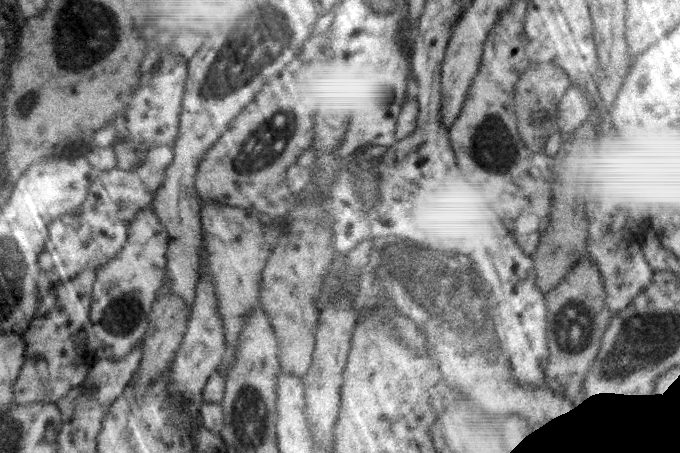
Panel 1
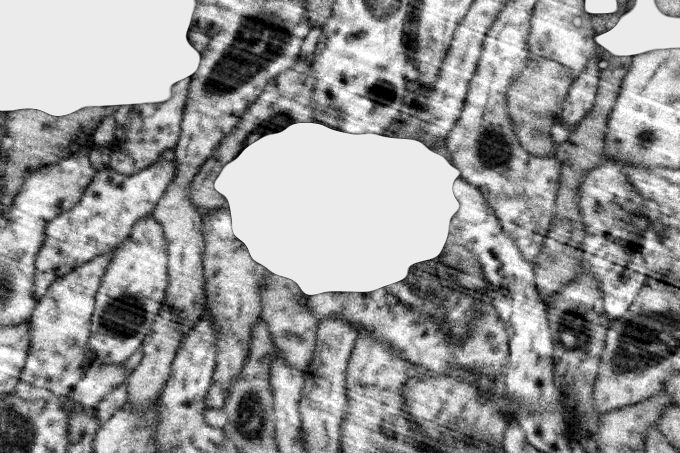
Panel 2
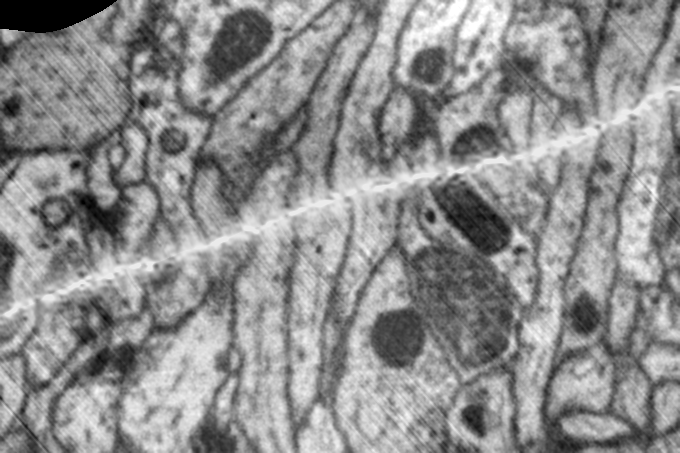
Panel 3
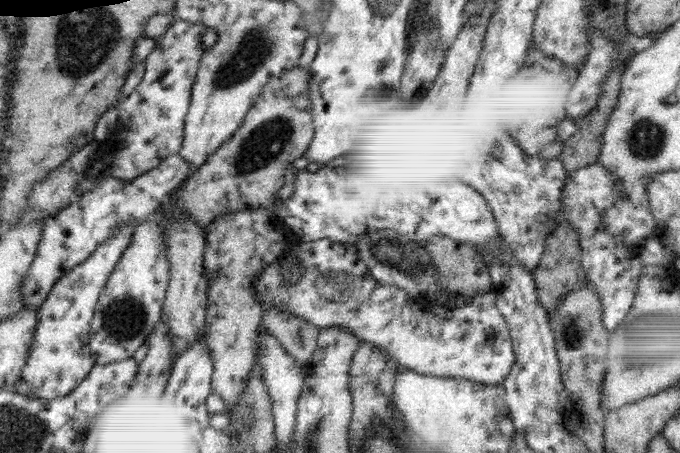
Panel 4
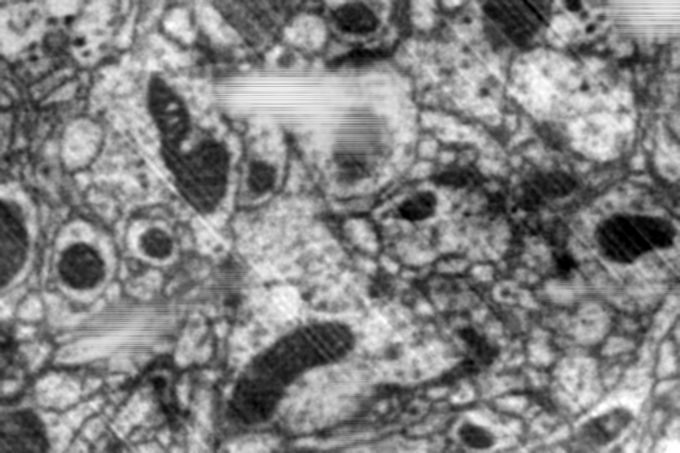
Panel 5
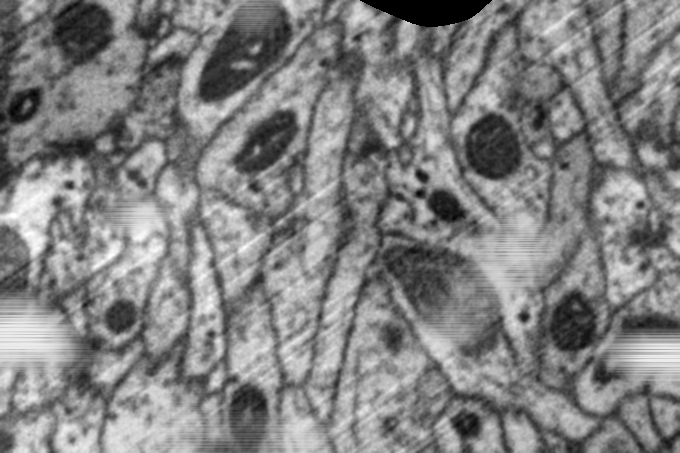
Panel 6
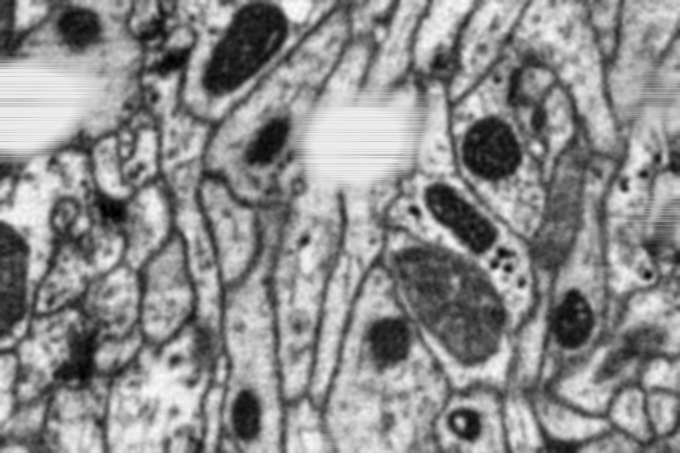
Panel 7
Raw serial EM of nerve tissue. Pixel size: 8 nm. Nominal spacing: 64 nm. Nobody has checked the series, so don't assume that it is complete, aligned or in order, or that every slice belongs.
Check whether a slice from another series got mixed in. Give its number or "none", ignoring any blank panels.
5

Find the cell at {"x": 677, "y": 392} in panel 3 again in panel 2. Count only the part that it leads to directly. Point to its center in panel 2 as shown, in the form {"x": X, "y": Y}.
{"x": 679, "y": 426}

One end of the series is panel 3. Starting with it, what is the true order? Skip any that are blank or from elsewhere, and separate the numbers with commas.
3, 7, 6, 1, 2, 4

